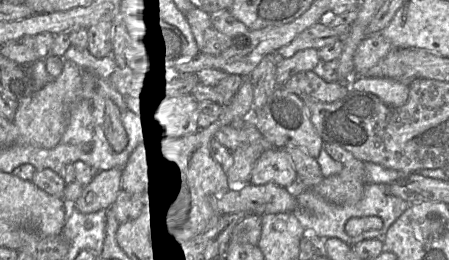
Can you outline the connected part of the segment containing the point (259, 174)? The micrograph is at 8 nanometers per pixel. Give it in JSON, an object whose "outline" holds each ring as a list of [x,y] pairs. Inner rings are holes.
{"outline":[[[279,148],[265,150],[252,168],[249,183],[253,185],[275,184],[280,187],[295,186],[298,175],[289,154]]]}

